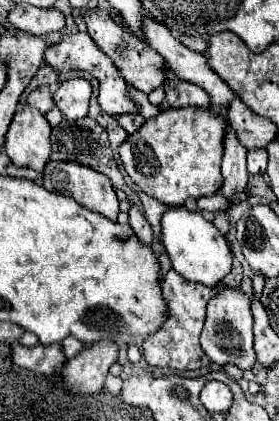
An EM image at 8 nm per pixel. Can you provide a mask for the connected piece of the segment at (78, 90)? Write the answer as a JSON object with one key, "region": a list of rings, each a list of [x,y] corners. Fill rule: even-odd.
{"region":[[[72,78],[60,84],[60,88],[54,92],[56,108],[64,114],[68,122],[80,120],[88,114],[88,102],[92,96],[92,86],[84,78]]]}

